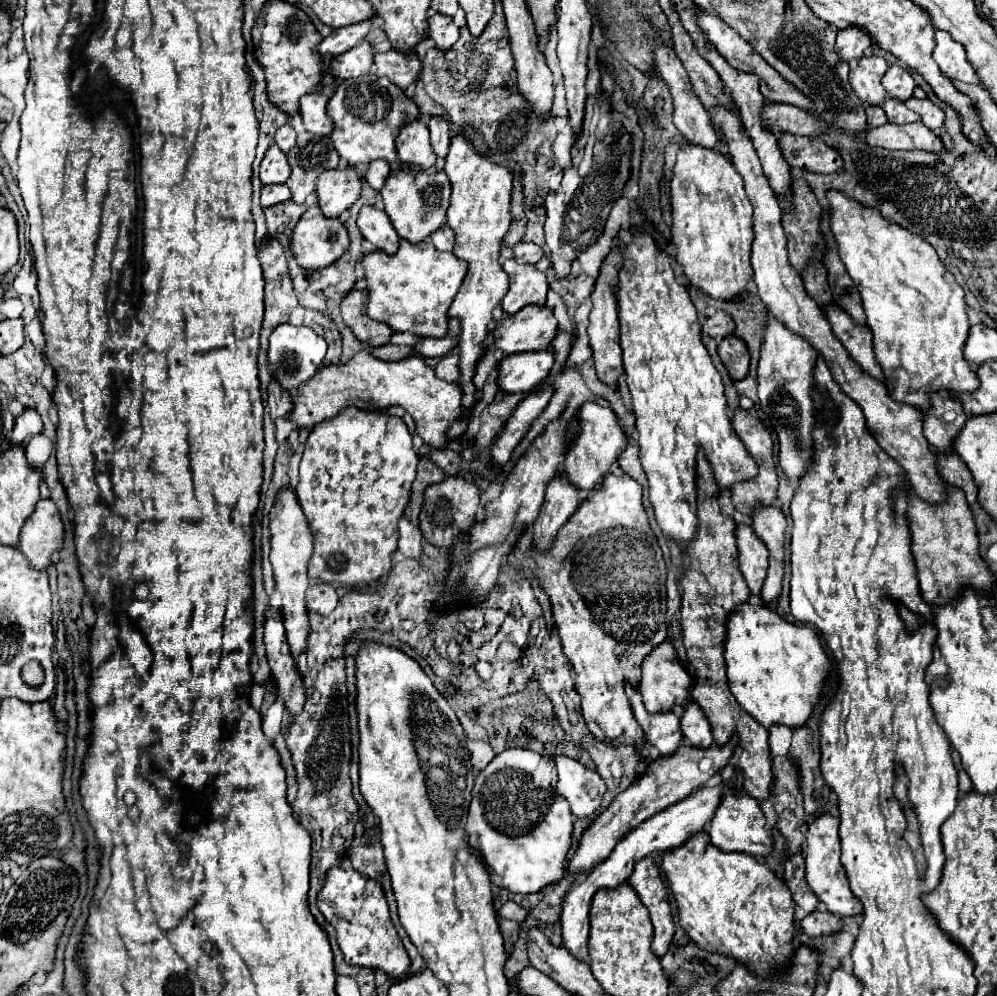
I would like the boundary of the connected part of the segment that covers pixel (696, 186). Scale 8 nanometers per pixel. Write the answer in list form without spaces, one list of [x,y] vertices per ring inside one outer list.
[[[681,147],[671,179],[671,215],[675,259],[683,265],[689,283],[721,301],[733,301],[747,293],[747,281],[753,277],[749,261],[755,239],[753,207],[733,163],[715,149]]]

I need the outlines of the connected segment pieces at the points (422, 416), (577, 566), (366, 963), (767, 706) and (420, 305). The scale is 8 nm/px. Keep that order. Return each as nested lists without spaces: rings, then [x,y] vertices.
[[[359,351],[355,357],[339,365],[321,365],[321,369],[309,381],[303,381],[297,387],[297,399],[291,413],[287,413],[287,419],[291,419],[297,429],[311,429],[319,421],[333,417],[349,405],[371,411],[383,411],[393,405],[401,405],[413,417],[417,435],[427,445],[435,449],[445,449],[451,441],[447,437],[451,423],[455,423],[465,411],[461,399],[463,389],[459,387],[459,383],[447,383],[437,379],[435,371],[425,365],[423,357],[419,355],[401,361],[383,361],[373,357],[369,351]]]
[[[629,475],[605,477],[603,489],[591,491],[571,519],[559,529],[551,551],[539,553],[529,549],[537,563],[537,579],[543,591],[551,597],[553,617],[561,635],[563,653],[577,673],[577,693],[581,695],[581,709],[589,731],[611,745],[633,745],[643,741],[645,735],[633,717],[625,685],[637,687],[641,677],[641,659],[651,653],[651,647],[659,645],[667,637],[665,623],[665,561],[655,533],[645,519],[641,503],[641,485]]]
[[[333,867],[331,873],[327,873],[325,883],[317,895],[317,907],[323,917],[335,927],[337,943],[349,965],[383,969],[391,979],[409,975],[411,959],[391,923],[385,893],[381,885],[375,883],[375,879],[363,877],[355,869]]]
[[[749,603],[729,617],[725,663],[729,689],[737,703],[765,729],[771,725],[805,727],[831,673],[831,659],[811,627],[793,625],[773,609],[751,607]]]
[[[401,241],[397,255],[383,251],[367,253],[361,259],[365,267],[369,303],[367,315],[371,319],[387,323],[393,331],[413,331],[419,337],[445,337],[447,335],[447,311],[455,299],[461,281],[467,275],[467,263],[453,253],[441,253],[431,241],[419,245]]]

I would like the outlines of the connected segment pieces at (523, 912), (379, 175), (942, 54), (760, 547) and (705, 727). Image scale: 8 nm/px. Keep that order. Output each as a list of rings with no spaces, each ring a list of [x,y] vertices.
[[[509,900],[498,910],[498,914],[501,918],[522,923],[527,918],[528,911],[514,901]]]
[[[373,161],[373,163],[369,163],[369,169],[367,169],[367,173],[365,173],[365,181],[367,181],[375,191],[379,191],[379,189],[383,187],[385,179],[389,177],[389,173],[391,173],[391,165],[389,165],[387,161]]]
[[[937,31],[935,43],[937,45],[935,45],[935,51],[933,51],[933,59],[937,61],[939,69],[949,79],[981,85],[981,79],[977,77],[977,71],[973,69],[973,65],[967,61],[965,47],[961,43],[953,41],[947,31]]]
[[[737,525],[735,529],[737,549],[739,549],[739,569],[753,595],[761,593],[761,585],[767,575],[767,547],[755,535],[749,525]]]
[[[691,703],[689,709],[685,711],[681,719],[681,733],[691,741],[693,747],[711,747],[713,745],[713,735],[711,735],[711,725],[705,717],[705,713],[699,709],[699,705]]]

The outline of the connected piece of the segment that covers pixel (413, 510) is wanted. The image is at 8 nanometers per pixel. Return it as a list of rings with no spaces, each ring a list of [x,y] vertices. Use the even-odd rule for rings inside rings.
[[[421,457],[419,465],[417,465],[417,479],[411,485],[411,499],[409,499],[409,505],[405,509],[407,517],[411,517],[411,521],[417,523],[417,515],[419,515],[419,509],[423,505],[425,487],[443,481],[443,477],[445,477],[445,473],[437,467],[437,463],[433,463],[429,457]]]

